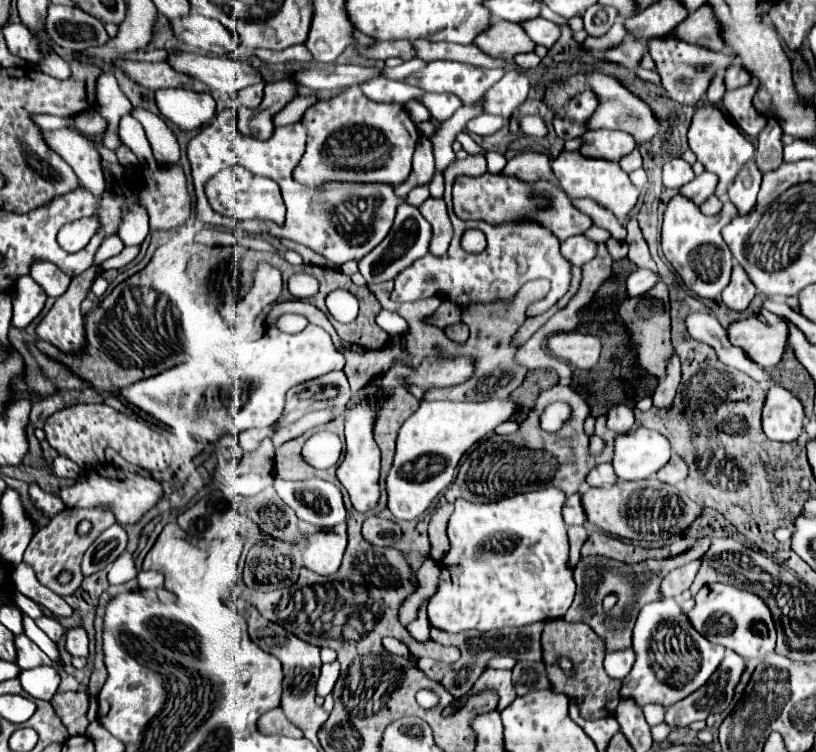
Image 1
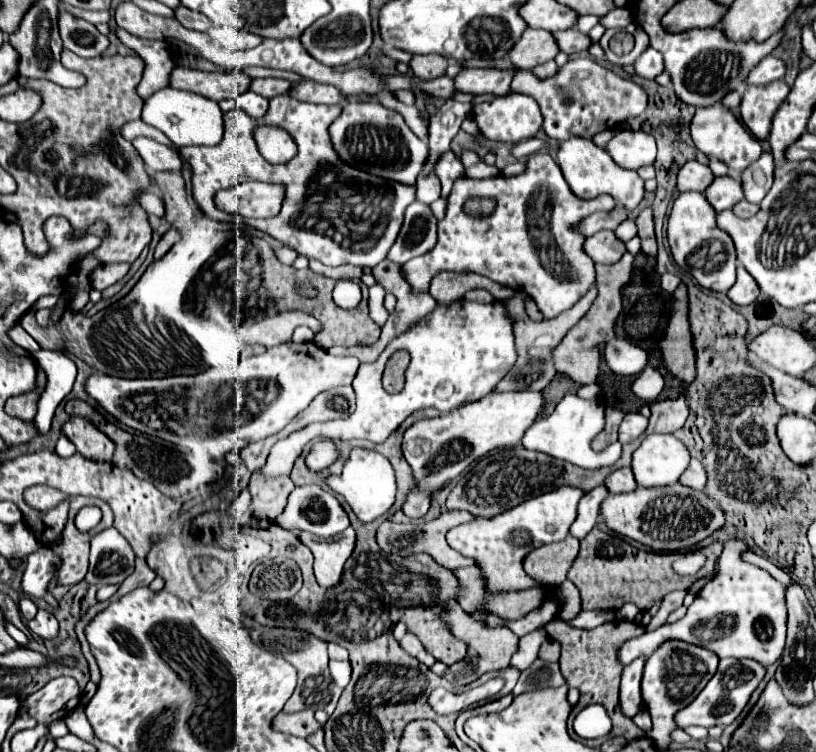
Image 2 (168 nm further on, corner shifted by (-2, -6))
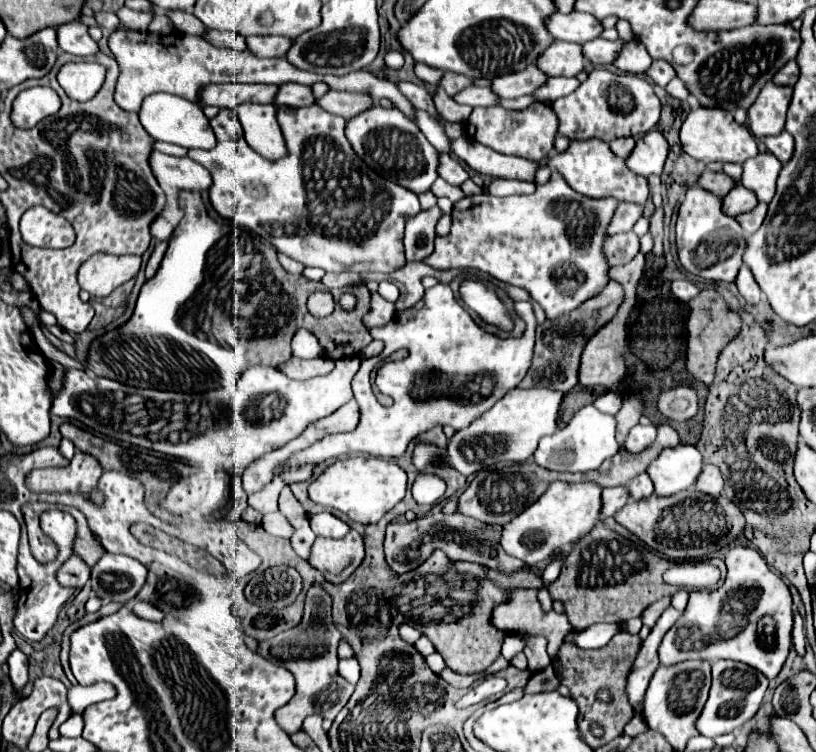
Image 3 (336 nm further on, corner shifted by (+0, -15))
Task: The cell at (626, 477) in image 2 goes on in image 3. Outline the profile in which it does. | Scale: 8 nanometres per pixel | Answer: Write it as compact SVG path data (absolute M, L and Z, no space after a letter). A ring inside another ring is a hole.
M639 474L631 480L631 484L627 486L627 490L631 492L631 498L633 500L641 500L641 498L647 498L653 494L653 484L649 480L647 474Z

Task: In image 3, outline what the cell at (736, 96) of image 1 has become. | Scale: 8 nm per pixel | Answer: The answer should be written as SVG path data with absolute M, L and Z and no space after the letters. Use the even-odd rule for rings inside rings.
M767 84L747 110L749 130L755 138L777 136L785 126L785 112L791 102L791 86Z

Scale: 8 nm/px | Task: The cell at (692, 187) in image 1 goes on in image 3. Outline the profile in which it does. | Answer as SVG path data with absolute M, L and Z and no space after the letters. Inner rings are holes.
M737 184L735 188L731 188L731 192L723 198L723 212L727 212L727 216L737 216L755 206L757 206L755 194L747 190L743 184Z

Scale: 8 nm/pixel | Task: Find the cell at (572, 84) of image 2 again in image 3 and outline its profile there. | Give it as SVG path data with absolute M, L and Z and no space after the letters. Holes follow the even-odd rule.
M591 70L587 80L571 92L555 102L551 102L553 112L559 120L561 136L573 140L599 138L603 142L611 142L621 136L639 138L649 132L659 122L661 102L653 92L653 86L635 74L615 74L609 70Z

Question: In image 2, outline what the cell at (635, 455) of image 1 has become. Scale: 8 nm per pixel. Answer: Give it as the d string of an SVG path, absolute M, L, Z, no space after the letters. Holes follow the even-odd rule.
M647 435L633 453L633 473L641 487L663 487L677 483L689 467L691 455L675 435Z

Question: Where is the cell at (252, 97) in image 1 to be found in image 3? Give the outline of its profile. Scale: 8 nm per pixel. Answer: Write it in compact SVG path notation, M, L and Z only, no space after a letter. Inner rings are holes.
M241 104L237 108L247 144L265 160L281 160L287 156L287 144L277 124L277 108L273 104Z

